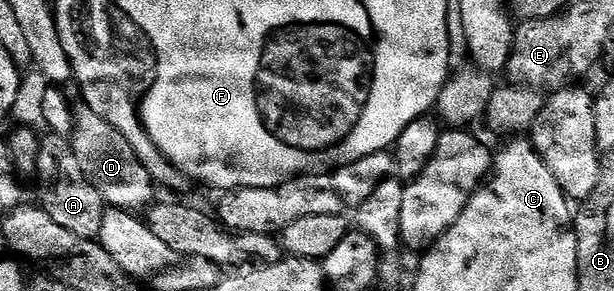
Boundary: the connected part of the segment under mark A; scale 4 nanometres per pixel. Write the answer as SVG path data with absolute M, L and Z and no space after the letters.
M48 132L41 137L34 181L40 189L38 205L50 214L50 220L75 236L99 239L106 203L94 184L84 178L78 156L74 156L71 141L65 135Z

